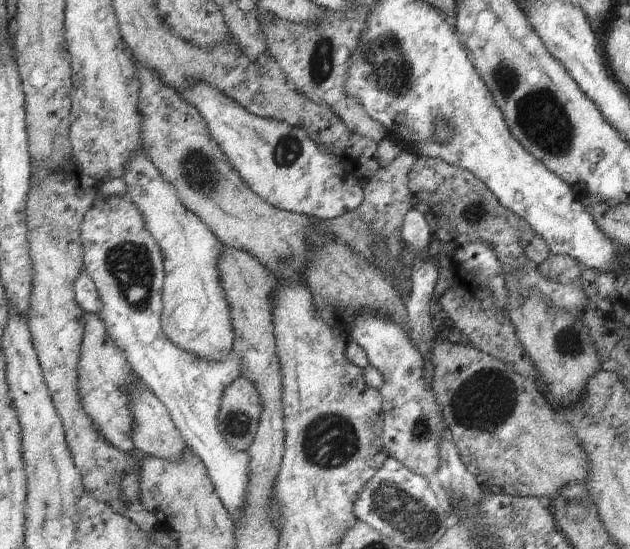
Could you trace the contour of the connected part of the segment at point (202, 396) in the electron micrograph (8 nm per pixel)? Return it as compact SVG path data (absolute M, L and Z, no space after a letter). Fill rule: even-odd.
M99 192L95 197L93 206L83 217L80 235L83 247L83 271L91 277L94 288L97 289L102 302L102 311L99 318L104 322L109 336L125 353L139 380L143 381L166 406L172 421L186 440L188 448L206 466L207 474L213 481L219 500L221 500L234 522L237 521L240 518L240 511L247 496L250 479L250 468L248 467L250 458L247 451L235 450L226 444L223 435L219 432L217 417L225 389L241 376L240 358L235 351L231 351L221 360L208 361L180 349L166 337L161 324L162 288L164 287L165 276L163 255L157 241L147 230L143 215L140 214L139 209L127 196L109 196Z

